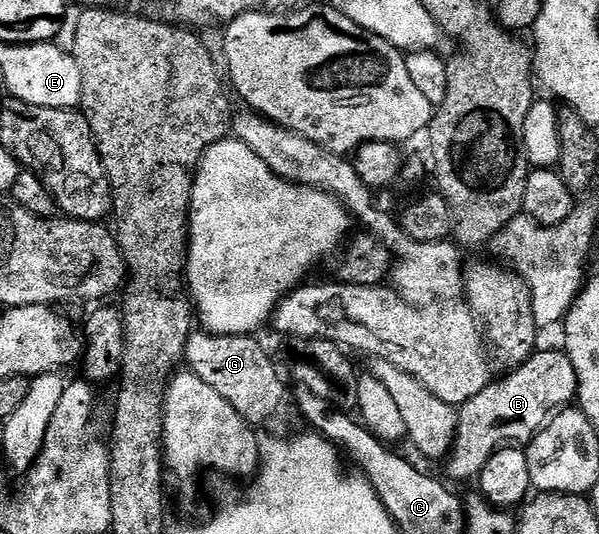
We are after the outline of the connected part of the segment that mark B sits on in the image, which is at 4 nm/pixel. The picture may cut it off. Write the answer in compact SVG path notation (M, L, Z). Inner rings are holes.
M538 349L522 366L508 371L501 379L490 381L479 396L471 396L457 410L457 431L453 447L449 450L448 458L444 459L445 470L457 482L465 482L468 478L476 479L483 472L487 460L496 450L514 444L528 444L534 436L541 431L542 426L554 414L566 409L577 397L577 377L571 360L565 355L564 349L541 350Z

